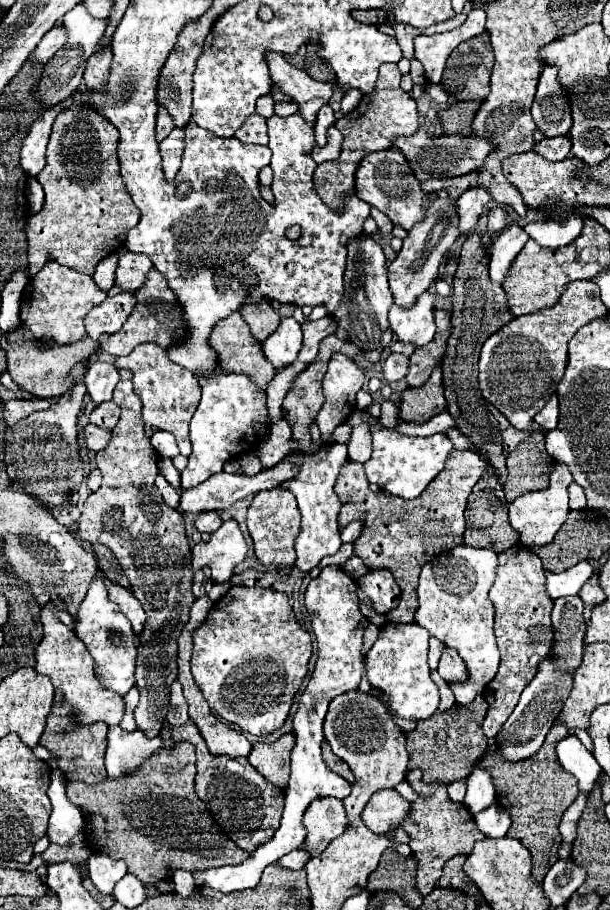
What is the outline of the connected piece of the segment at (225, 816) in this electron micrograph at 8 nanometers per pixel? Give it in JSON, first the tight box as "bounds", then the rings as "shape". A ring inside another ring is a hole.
{"bounds":[169,721,283,853],"shape":[[[187,721],[179,727],[169,727],[171,739],[175,743],[189,741],[195,745],[197,753],[197,777],[195,777],[195,793],[207,805],[213,819],[221,825],[221,829],[245,851],[253,853],[261,843],[267,843],[271,835],[277,831],[281,813],[283,813],[283,789],[269,783],[257,769],[253,769],[245,757],[229,759],[227,755],[213,755],[205,747],[205,739],[197,731],[197,727]]]}

